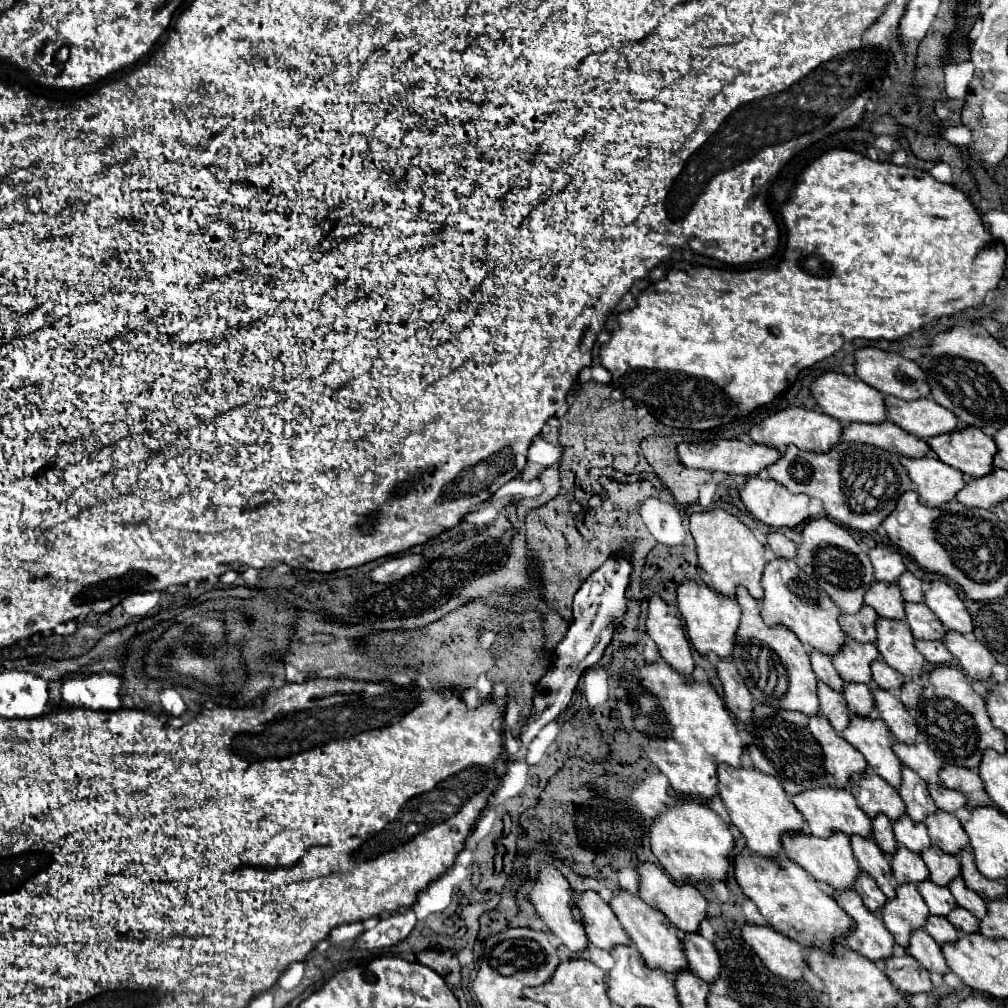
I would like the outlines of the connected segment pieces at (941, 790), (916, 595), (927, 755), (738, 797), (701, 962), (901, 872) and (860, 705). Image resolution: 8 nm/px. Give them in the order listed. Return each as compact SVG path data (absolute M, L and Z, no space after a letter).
M928 786L928 790L930 790L930 796L934 798L934 802L940 810L946 810L952 814L958 808L966 806L966 796L962 796L956 790L948 790L944 786Z
M904 572L898 580L898 586L902 588L902 596L906 602L924 602L924 584L914 574Z
M894 742L894 750L904 766L912 768L926 784L942 784L938 772L944 768L944 762L934 754L934 750L930 750L926 742L918 742L912 746Z
M720 766L718 780L720 780L718 784L720 798L730 814L730 820L746 838L746 844L752 850L752 854L778 860L782 850L782 840L780 840L782 834L804 832L804 818L802 814L798 814L796 806L782 790L782 784L778 782L778 778L762 774L760 770Z
M684 934L686 956L690 958L690 972L712 984L720 976L720 958L712 942L702 934Z
M898 846L898 850L890 858L890 864L898 884L920 884L930 876L920 854L910 854L910 850L906 850L904 846Z
M848 684L844 688L844 698L848 702L850 714L862 716L862 718L866 718L866 716L876 718L876 706L874 706L870 686L866 686L866 684Z

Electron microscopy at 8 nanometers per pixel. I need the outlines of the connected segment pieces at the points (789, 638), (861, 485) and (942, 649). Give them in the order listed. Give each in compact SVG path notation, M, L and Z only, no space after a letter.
M738 588L736 600L742 608L742 620L736 634L736 646L732 654L732 664L738 668L744 684L752 692L754 700L776 710L790 710L802 712L808 716L816 716L820 710L816 682L818 676L814 674L808 658L808 650L790 634L790 630L782 630L782 626L770 628L762 622L760 606L746 590Z
M840 442L826 454L814 454L798 450L796 446L786 446L782 458L766 468L770 478L786 486L794 494L808 494L824 502L824 510L842 526L872 532L884 518L888 518L898 504L898 498L912 490L914 484L908 472L900 464L896 454L870 444L846 444Z
M916 640L916 648L926 658L926 662L930 662L932 666L942 666L942 664L948 664L954 660L954 656L948 652L948 648L944 646L942 640L938 640L938 642Z

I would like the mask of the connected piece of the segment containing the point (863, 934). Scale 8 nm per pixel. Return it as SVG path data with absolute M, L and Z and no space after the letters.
M846 890L846 894L838 892L838 904L856 922L856 928L846 934L846 946L872 962L890 958L894 936L886 930L880 918L876 918L874 914L870 914L870 910L866 910L866 906L862 906L862 898L858 898L856 890Z

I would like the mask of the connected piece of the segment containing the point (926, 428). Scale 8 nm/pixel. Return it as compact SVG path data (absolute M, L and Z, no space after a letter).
M886 396L886 406L888 418L894 424L920 438L932 438L960 430L958 418L950 410L938 406L932 398L906 402L900 398Z

